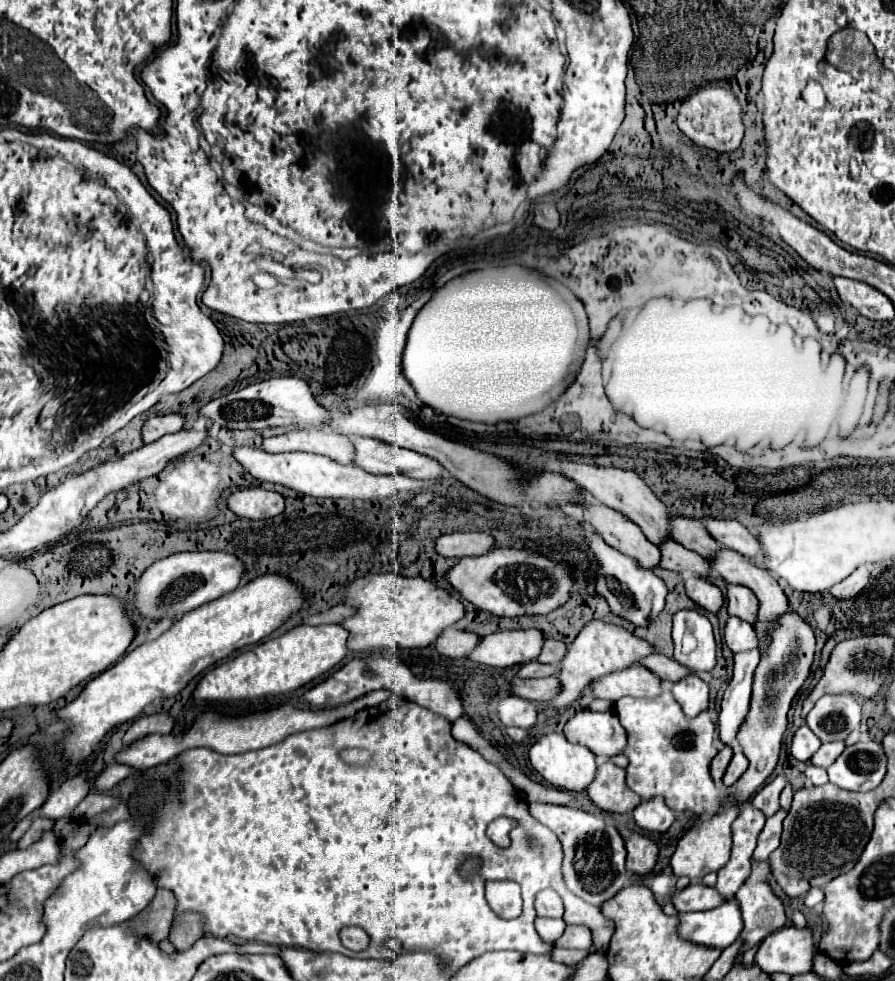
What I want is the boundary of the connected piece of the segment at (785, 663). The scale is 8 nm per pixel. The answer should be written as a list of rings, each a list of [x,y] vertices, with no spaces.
[[[790,612],[786,614],[786,618],[782,618],[782,626],[774,630],[774,642],[770,650],[762,650],[762,660],[754,674],[750,712],[746,716],[746,722],[742,724],[742,746],[746,758],[750,760],[750,768],[738,782],[738,798],[742,798],[742,804],[766,782],[778,762],[782,736],[788,724],[786,714],[790,710],[792,698],[810,674],[810,666],[814,660],[814,644],[816,640],[810,626],[798,614]]]

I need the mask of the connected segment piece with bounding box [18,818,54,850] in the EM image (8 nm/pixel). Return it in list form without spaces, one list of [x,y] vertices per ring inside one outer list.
[[[46,818],[34,820],[32,826],[30,826],[30,830],[28,830],[28,832],[22,836],[22,840],[18,842],[18,848],[26,850],[26,848],[32,846],[34,842],[42,840],[42,836],[44,836],[46,832],[52,832],[52,830],[54,830],[54,820],[46,820]]]

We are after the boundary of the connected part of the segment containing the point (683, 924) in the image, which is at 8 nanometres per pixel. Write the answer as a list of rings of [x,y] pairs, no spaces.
[[[726,900],[712,910],[680,914],[680,936],[704,946],[726,948],[738,940],[744,928],[740,904]]]

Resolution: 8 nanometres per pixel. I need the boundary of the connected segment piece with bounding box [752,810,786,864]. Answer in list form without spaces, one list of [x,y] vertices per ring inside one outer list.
[[[778,810],[774,816],[770,816],[758,836],[758,846],[754,850],[752,860],[754,862],[770,862],[770,854],[778,848],[780,844],[780,834],[782,834],[782,820],[784,820],[786,812]]]

